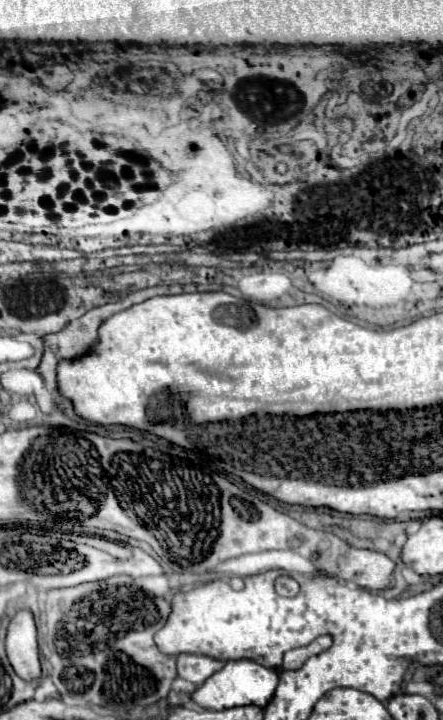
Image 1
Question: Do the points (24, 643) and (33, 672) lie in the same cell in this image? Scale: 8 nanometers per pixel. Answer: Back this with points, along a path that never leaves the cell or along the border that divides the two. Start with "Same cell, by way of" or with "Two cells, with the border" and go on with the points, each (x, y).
Same cell, by way of (28, 658)

